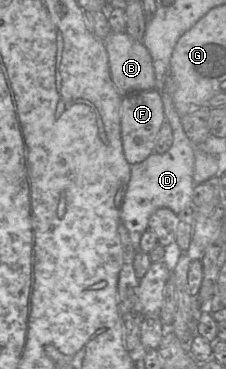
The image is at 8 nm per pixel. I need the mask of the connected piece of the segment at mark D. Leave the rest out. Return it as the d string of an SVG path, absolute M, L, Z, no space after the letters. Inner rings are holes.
M164 88L160 94L166 122L173 131L172 146L166 153L153 153L143 162L131 166L130 180L121 206L121 221L136 251L139 251L142 235L149 229L149 218L157 209L168 208L178 215L192 204L194 194L195 148L186 136L181 116L174 107L173 93L168 93Z

